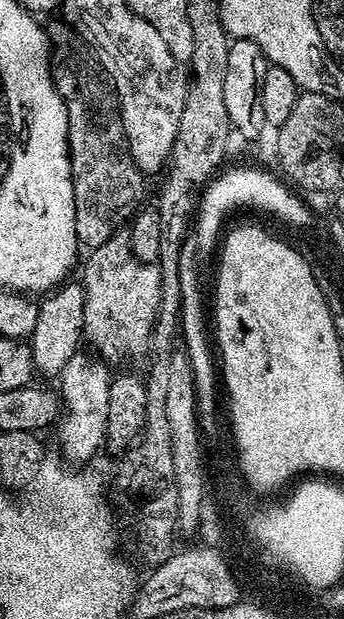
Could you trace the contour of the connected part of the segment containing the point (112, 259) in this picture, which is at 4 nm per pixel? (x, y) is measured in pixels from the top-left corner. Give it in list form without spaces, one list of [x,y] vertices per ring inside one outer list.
[[[128,229],[115,232],[101,246],[86,253],[87,261],[83,264],[83,335],[86,343],[91,343],[96,353],[104,361],[123,360],[126,356],[139,356],[148,351],[151,332],[154,330],[155,316],[158,314],[159,299],[162,296],[161,274],[158,263],[142,264],[131,254],[131,235]]]

